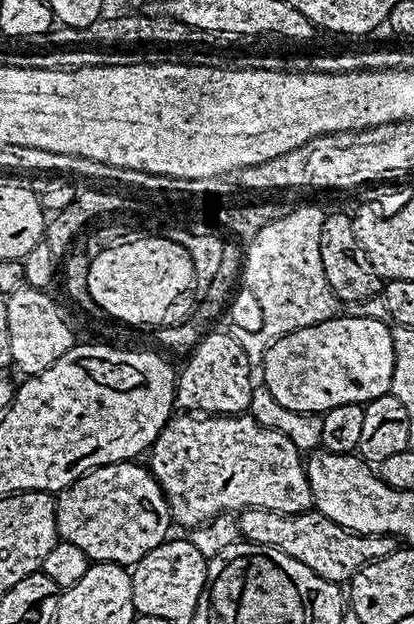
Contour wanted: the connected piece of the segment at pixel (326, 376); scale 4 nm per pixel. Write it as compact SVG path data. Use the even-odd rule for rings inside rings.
M336 314L332 316L330 320L322 320L320 324L299 328L296 332L285 334L281 339L272 340L266 345L267 353L263 356L262 383L269 390L269 394L278 402L278 404L285 406L289 410L322 414L330 410L333 406L345 406L346 404L362 404L366 406L370 400L376 400L379 396L385 396L390 393L391 379L393 378L393 370L395 369L395 347L393 346L393 338L391 337L391 328L388 327L388 325L383 325L379 320L374 320L371 316L343 315L344 314Z

